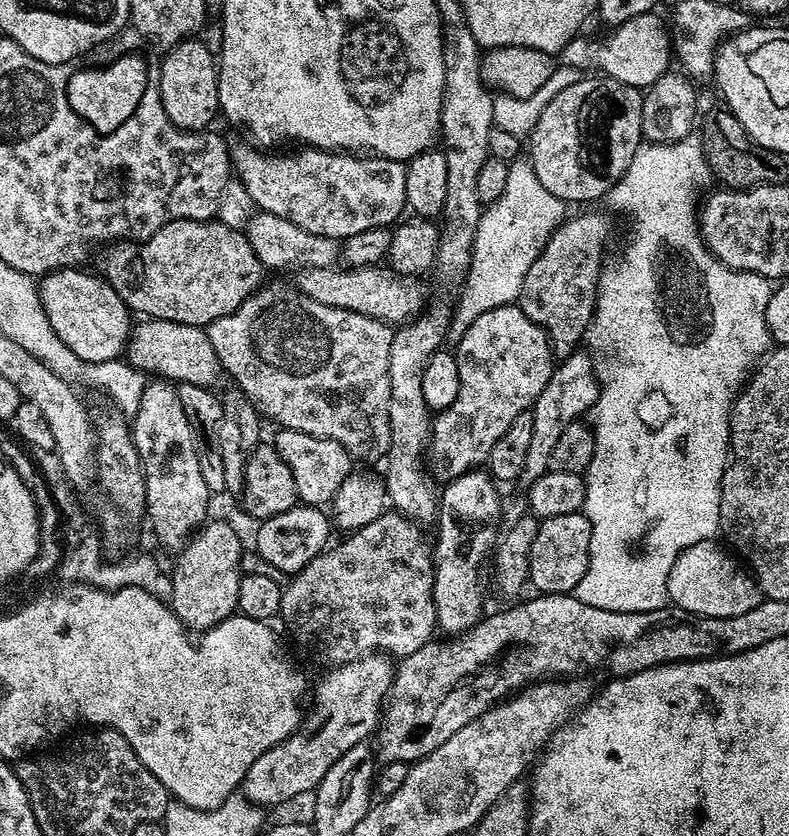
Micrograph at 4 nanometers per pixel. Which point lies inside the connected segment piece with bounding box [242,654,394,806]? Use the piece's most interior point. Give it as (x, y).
(347, 702)

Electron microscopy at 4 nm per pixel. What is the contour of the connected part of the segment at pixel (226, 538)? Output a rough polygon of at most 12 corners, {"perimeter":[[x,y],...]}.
{"perimeter":[[226,521],[179,549],[170,607],[203,634],[237,611],[245,545]]}

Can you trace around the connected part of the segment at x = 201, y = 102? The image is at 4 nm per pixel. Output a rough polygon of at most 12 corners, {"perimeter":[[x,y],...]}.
{"perimeter":[[200,38],[159,61],[166,118],[187,132],[221,115],[218,60]]}

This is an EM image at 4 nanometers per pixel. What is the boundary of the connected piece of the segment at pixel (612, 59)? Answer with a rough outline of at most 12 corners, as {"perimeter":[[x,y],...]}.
{"perimeter":[[656,12],[574,36],[566,65],[644,90],[672,62]]}

